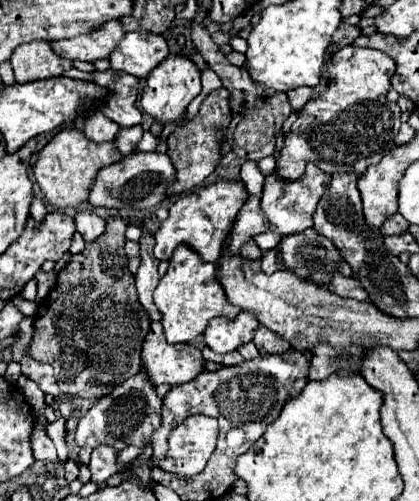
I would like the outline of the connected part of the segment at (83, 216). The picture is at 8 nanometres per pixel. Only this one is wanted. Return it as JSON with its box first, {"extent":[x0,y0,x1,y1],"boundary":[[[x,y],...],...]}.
{"extent":[75,211,105,241],"boundary":[[[77,211],[75,227],[85,241],[95,241],[105,231],[105,221],[91,211]]]}

